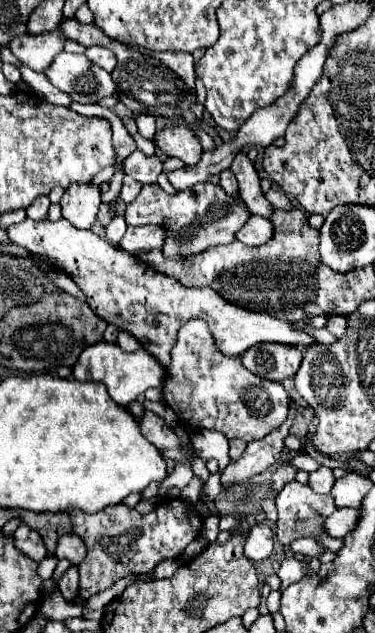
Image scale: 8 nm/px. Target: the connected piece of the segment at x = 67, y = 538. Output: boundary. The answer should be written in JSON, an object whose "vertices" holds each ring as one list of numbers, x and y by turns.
{"vertices":[[63,534,59,538,57,550,55,550,55,556,59,560,67,558,67,560,71,560,71,564,77,566,83,560,83,554,85,554,85,544,77,534]]}

